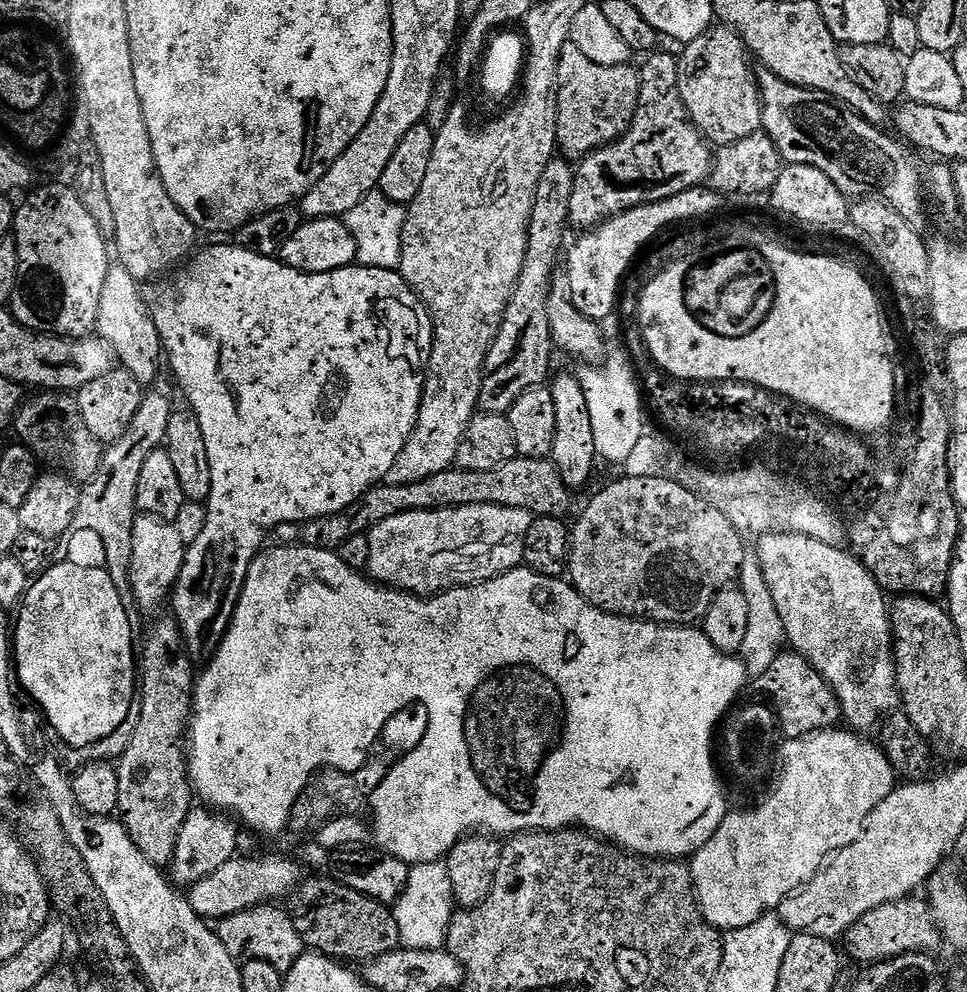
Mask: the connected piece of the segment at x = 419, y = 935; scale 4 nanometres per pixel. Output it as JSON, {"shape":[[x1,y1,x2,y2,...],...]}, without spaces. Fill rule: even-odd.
{"shape":[[443,861,416,864,409,869,407,886,392,908,401,945,407,951,441,951,456,910,453,886]]}

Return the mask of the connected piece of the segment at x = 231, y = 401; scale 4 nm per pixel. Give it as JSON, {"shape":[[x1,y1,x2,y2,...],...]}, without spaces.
{"shape":[[236,242,216,244,205,252,198,252,179,271,172,274,177,276,169,275,155,282,145,283,142,293,146,309,152,316,160,336,163,355,168,355,168,364,184,391,190,404,189,409,198,418,202,438,206,440,204,452,210,466,211,486,206,501,205,526,202,534,198,535,192,544,187,545,184,565,171,593,170,605,172,604,173,610,176,611,172,612,179,624,180,634,184,637,184,646,189,657,196,662,207,662,216,653,216,648,232,621,244,585,244,576,261,551,263,532,267,528,276,528,279,524,300,526,309,520,341,512,387,477,390,466,394,466,398,454,402,454,420,413,426,365,428,355,432,352,432,319,428,317,428,310,420,301,420,297,404,281,404,277,399,271,390,268,353,266,339,268,333,272,310,274,286,266,276,256,259,256,249,248,241,248]]}

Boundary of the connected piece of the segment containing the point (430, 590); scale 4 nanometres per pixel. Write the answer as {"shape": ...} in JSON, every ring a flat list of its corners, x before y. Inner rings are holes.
{"shape":[[471,504,461,508,442,508,435,512,403,512,394,518,386,518,386,522,378,522,378,526,374,526,372,531,367,533,370,542,370,562,366,572,373,581,409,594,435,594,446,592,449,588,467,588,469,584,481,584,484,580,492,580,495,576,500,576,502,573,510,571,511,568,519,568,524,564,524,539,530,530,533,519,532,513,526,510,503,508,493,504]]}

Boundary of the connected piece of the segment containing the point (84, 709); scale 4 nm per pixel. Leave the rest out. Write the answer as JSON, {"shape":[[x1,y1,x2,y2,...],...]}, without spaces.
{"shape":[[67,560,55,564,29,585,20,602,12,632,14,676,19,687,24,687,29,698,44,711,56,735,56,748,65,761,68,759,75,766,108,762,124,753,136,725,138,652,134,640,132,644,132,624,124,598,118,595,106,569,86,569]]}

